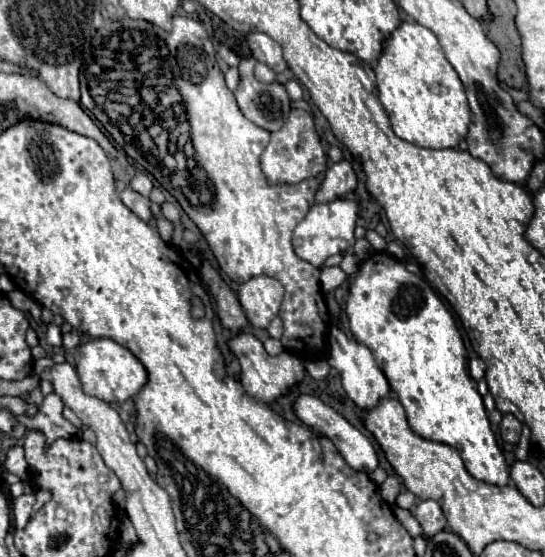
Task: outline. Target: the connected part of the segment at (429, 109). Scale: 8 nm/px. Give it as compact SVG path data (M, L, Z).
M404 21L384 39L382 55L374 65L380 101L390 117L394 133L418 147L458 147L470 125L470 107L464 85L444 57L436 35L416 21Z

